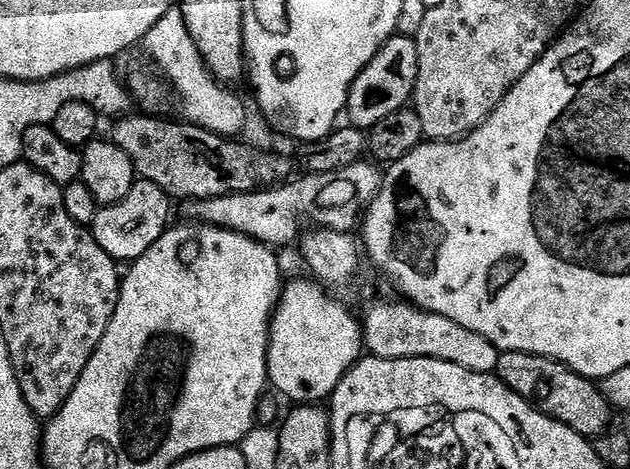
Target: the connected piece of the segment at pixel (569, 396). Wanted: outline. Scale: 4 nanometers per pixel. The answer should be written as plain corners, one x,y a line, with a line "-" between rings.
501,352
494,374
503,384
510,386
514,394
533,404
538,411
570,426
570,430
578,434
599,438
609,431
608,423
612,420
614,409
598,387
597,381
587,380
557,360
525,352

